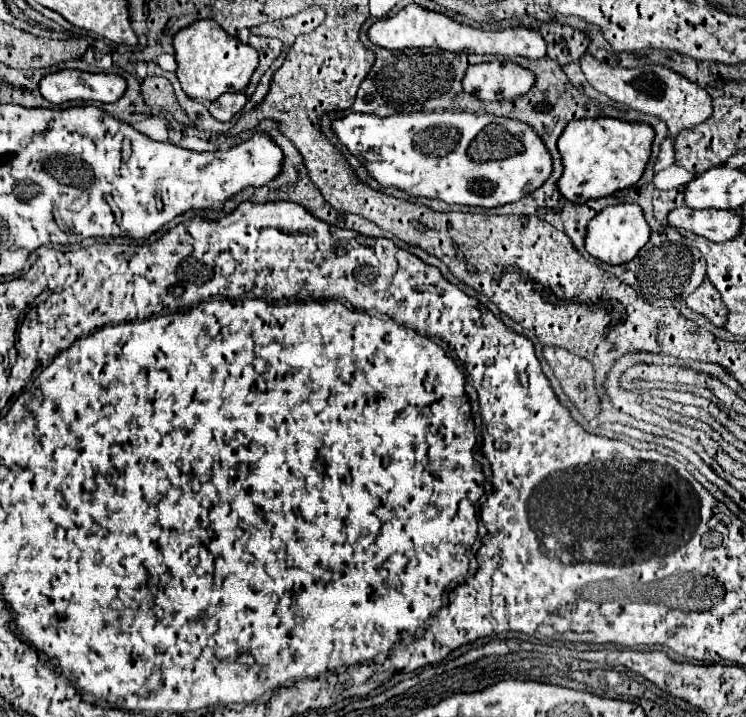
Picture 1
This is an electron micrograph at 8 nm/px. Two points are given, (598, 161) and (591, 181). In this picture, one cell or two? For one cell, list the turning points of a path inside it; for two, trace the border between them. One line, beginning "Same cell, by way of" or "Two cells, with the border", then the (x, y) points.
Same cell, by way of (600, 171)

